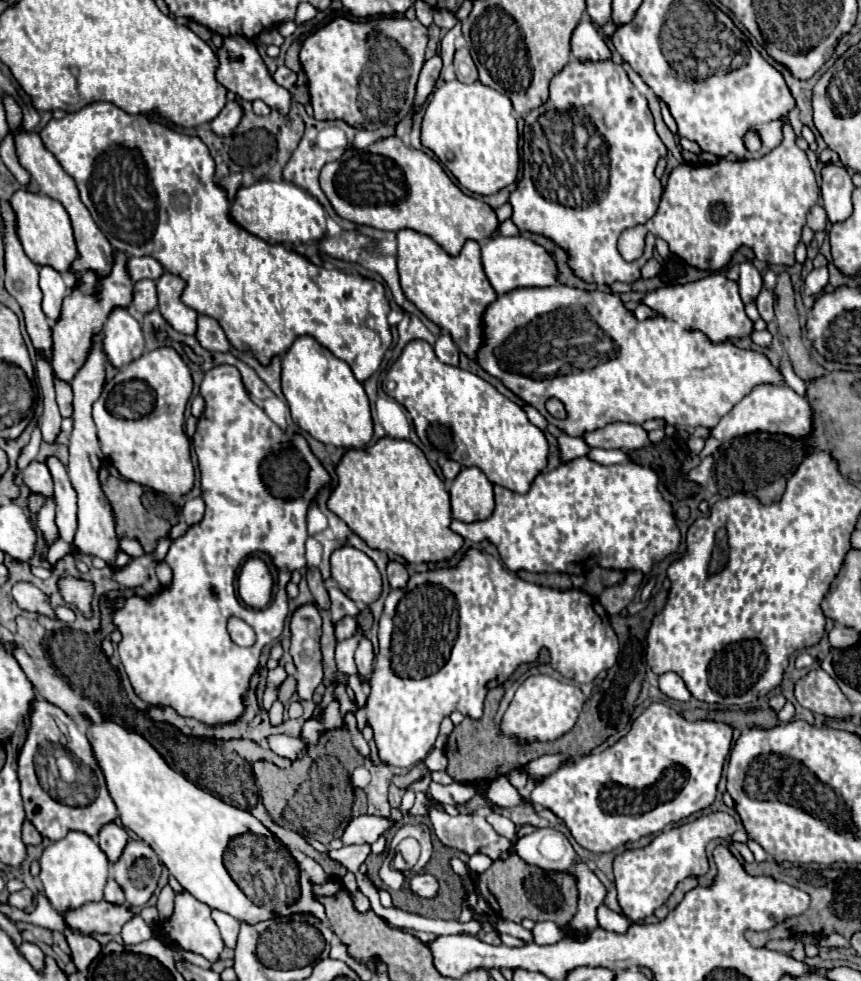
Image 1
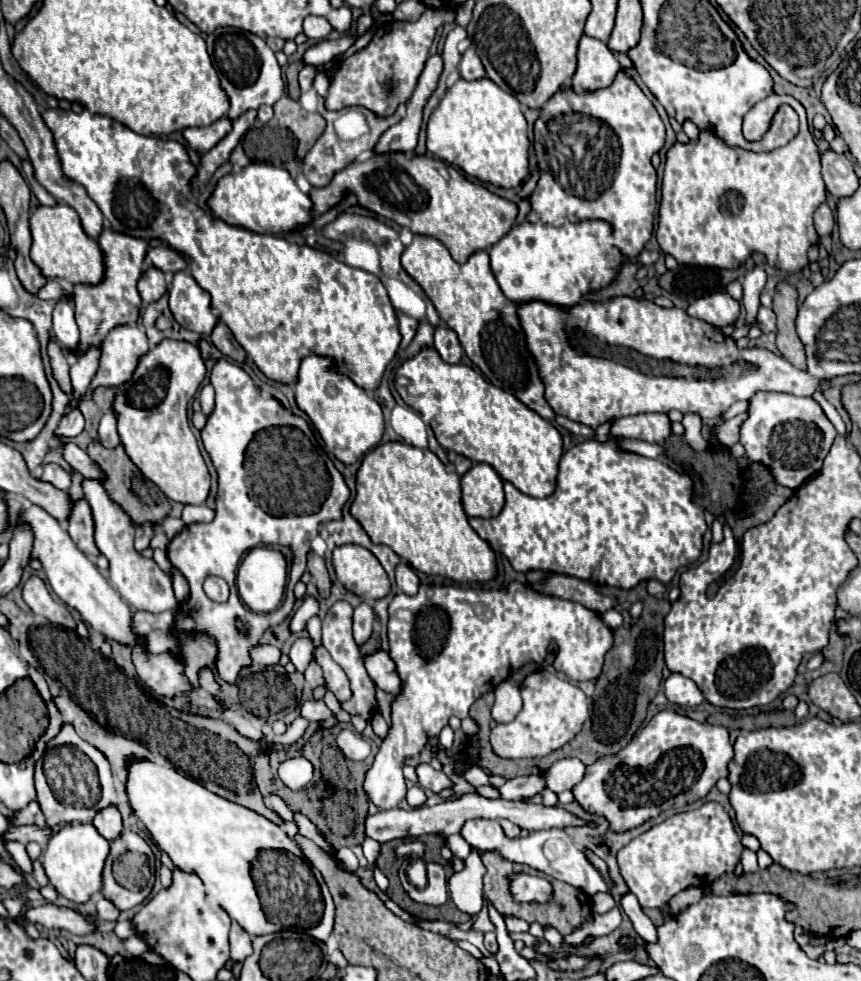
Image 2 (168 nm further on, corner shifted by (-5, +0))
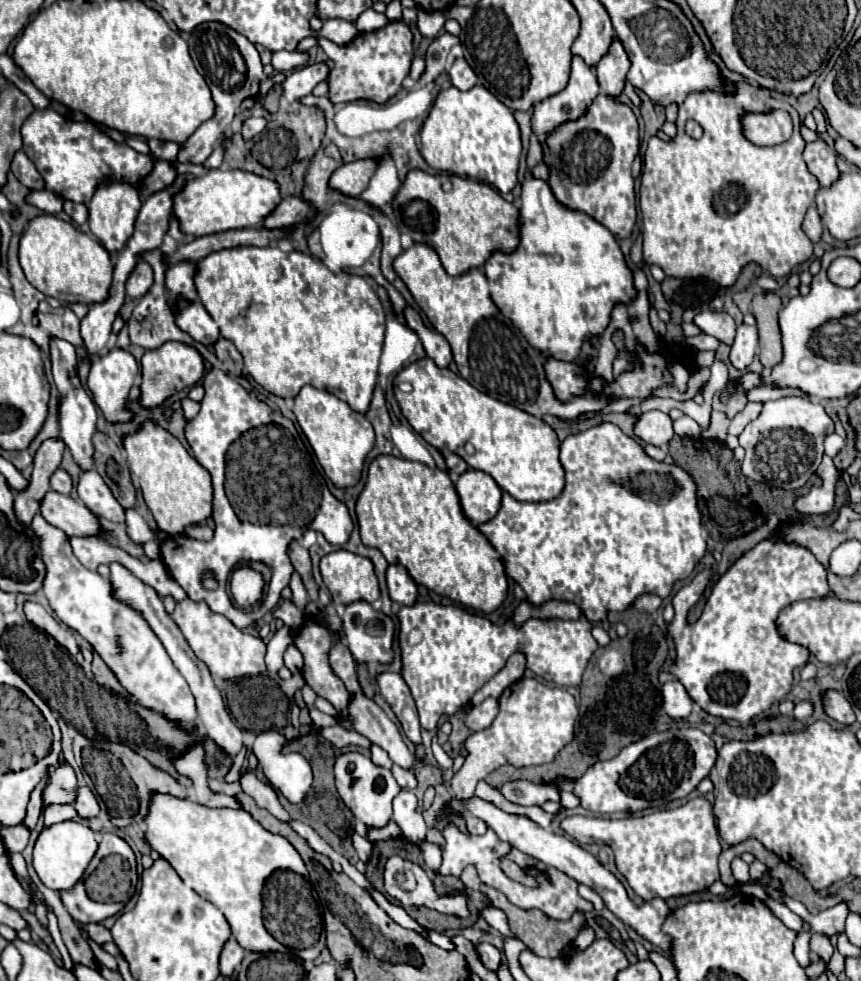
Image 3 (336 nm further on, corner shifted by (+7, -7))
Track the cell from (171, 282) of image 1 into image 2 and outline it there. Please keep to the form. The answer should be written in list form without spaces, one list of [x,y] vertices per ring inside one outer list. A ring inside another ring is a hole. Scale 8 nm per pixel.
[[[177,272],[169,288],[169,308],[175,320],[201,334],[211,334],[219,316],[211,308],[211,296],[195,282],[193,276]]]

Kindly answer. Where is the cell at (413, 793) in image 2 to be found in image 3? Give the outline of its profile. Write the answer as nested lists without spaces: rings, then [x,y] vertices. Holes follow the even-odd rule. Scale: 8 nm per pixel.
[[[401,791],[393,799],[393,819],[409,841],[413,841],[415,845],[421,845],[425,841],[427,825],[421,815],[419,801],[411,791]]]

